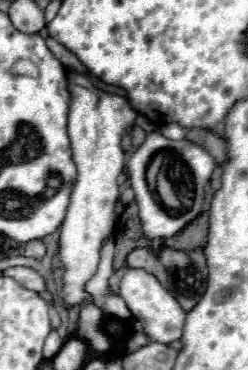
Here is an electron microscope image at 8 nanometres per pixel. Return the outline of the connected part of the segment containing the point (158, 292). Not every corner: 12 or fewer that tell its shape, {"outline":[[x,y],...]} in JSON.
{"outline":[[128,269],[120,297],[150,341],[182,337],[186,313],[152,273]]}

